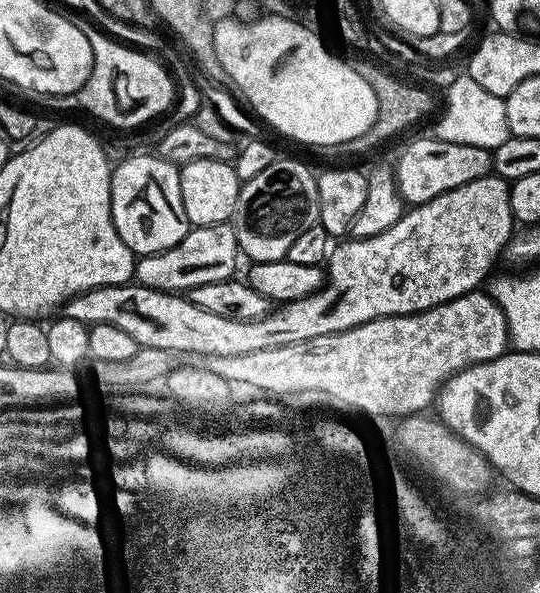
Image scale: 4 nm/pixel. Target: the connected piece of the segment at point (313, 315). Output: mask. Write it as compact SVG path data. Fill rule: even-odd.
M492 173L477 181L469 181L469 185L449 189L433 197L433 201L404 210L403 216L385 233L364 239L344 238L340 242L344 243L339 248L336 246L326 260L325 282L319 290L309 297L276 306L260 319L233 321L229 317L217 317L217 313L197 309L197 305L193 305L182 294L149 289L134 281L112 287L95 287L92 291L75 295L65 304L65 315L88 325L117 325L117 329L129 333L129 337L133 337L140 347L169 349L200 357L253 353L256 349L273 349L277 345L289 345L309 337L348 331L362 323L390 315L415 315L484 286L485 280L496 270L495 262L506 252L517 227L509 205L510 192L511 183Z

